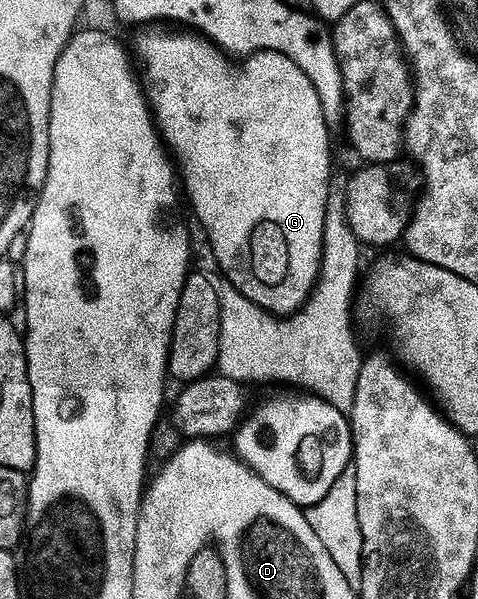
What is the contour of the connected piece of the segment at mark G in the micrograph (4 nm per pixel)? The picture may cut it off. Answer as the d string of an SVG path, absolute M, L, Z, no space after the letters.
M152 22L137 27L130 50L133 55L138 54L141 62L146 66L152 84L145 85L145 99L148 101L155 127L163 143L167 145L170 152L172 147L171 155L178 165L179 179L180 176L184 179L184 188L188 191L192 212L208 235L208 244L212 247L213 258L216 259L215 267L242 295L250 298L250 302L254 302L259 308L264 308L273 314L291 314L308 299L308 293L312 291L316 277L320 275L320 251L324 245L324 215L330 187L328 171L332 168L332 148L328 145L330 129L323 120L318 94L315 93L310 78L306 78L306 74L303 74L290 58L272 49L253 52L241 63L242 68L230 68L228 63L222 61L223 53L213 45L205 41L199 42L198 39L189 38L188 35L180 32L172 34L160 32L156 27L158 26Z

